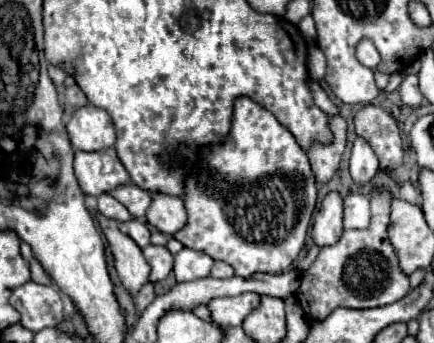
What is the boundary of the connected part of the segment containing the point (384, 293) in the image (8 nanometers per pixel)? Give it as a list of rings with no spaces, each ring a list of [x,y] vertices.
[[[372,187],[370,207],[372,221],[368,229],[344,231],[338,245],[320,249],[312,267],[304,273],[298,289],[298,303],[312,321],[326,319],[336,307],[374,309],[400,301],[410,291],[408,275],[400,269],[394,247],[388,239],[392,193],[382,187]]]

